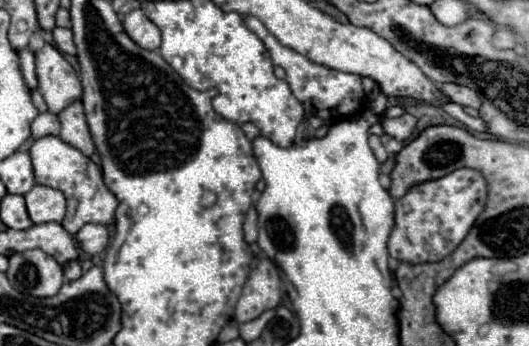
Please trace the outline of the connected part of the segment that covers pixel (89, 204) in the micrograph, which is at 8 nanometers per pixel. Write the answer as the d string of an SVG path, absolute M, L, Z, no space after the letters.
M43 136L43 138L35 140L33 146L29 148L29 154L31 154L31 162L33 162L35 182L49 186L49 188L57 188L65 194L67 216L63 220L63 228L69 234L77 234L77 230L89 222L95 222L95 224L113 222L117 198L107 190L107 186L103 184L101 170L87 156L83 156L77 148L69 146L67 142L63 142L57 136Z

